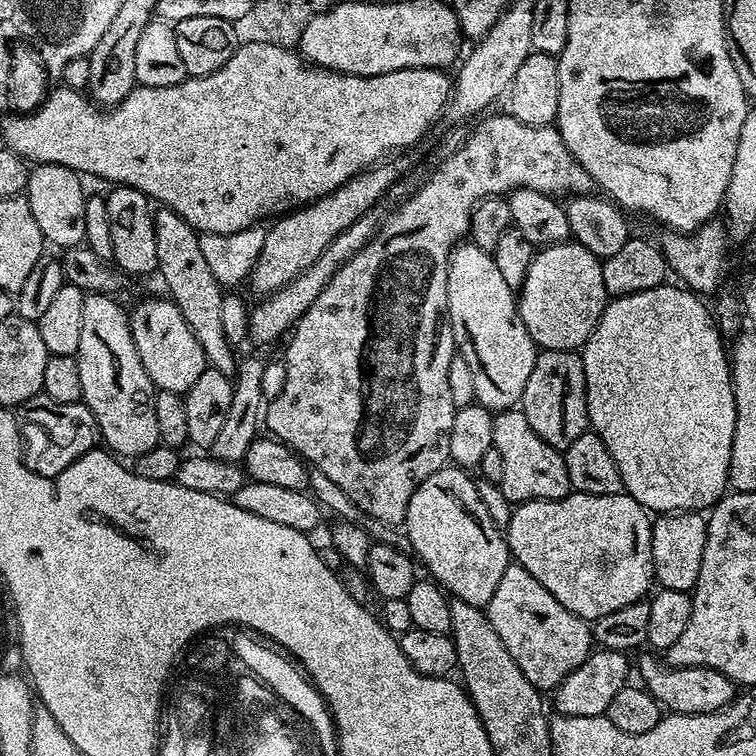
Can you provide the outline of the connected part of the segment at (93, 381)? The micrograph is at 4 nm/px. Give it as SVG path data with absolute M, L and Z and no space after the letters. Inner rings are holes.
M102 292L85 295L82 306L82 338L78 342L75 358L78 362L78 374L82 378L82 403L96 415L101 441L120 458L135 458L154 450L160 443L158 417L154 414L157 389L152 387L142 366L142 358L138 358L129 313L126 308L124 312L116 298Z

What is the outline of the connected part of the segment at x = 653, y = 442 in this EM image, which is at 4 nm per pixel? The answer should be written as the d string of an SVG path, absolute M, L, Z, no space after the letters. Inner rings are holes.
M665 282L651 288L650 290L642 290L638 294L630 294L629 296L617 296L609 299L608 303L604 306L604 313L598 322L596 329L590 334L590 338L585 342L582 349L584 358L584 377L586 378L586 398L588 399L588 422L591 431L598 434L598 438L602 438L602 442L606 442L606 450L610 450L610 455L614 457L614 463L618 465L618 474L622 474L622 482L624 483L624 492L632 496L641 504L643 508L647 508L649 513L663 514L666 512L699 512L703 513L705 510L711 509L712 505L725 495L726 489L729 487L728 471L730 470L730 454L734 446L734 430L736 429L736 389L732 386L732 369L730 367L730 356L726 351L726 344L724 348L724 340L722 337L721 329L718 327L718 320L715 316L712 317L708 313L708 308L703 304L701 297L697 293L683 287L677 286L672 282Z

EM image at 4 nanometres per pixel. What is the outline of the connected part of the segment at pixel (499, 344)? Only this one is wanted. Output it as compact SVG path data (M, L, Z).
M471 242L457 244L450 254L446 290L448 325L452 327L452 337L456 340L459 359L464 360L466 366L470 366L470 374L474 374L475 403L487 408L493 414L517 407L522 398L522 390L526 390L530 370L534 370L538 351L536 343L530 338L530 330L526 330L520 317L517 293L510 286L506 286L492 253L482 250Z

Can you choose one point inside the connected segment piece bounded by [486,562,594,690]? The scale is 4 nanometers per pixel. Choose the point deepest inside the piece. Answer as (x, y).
(547, 642)

